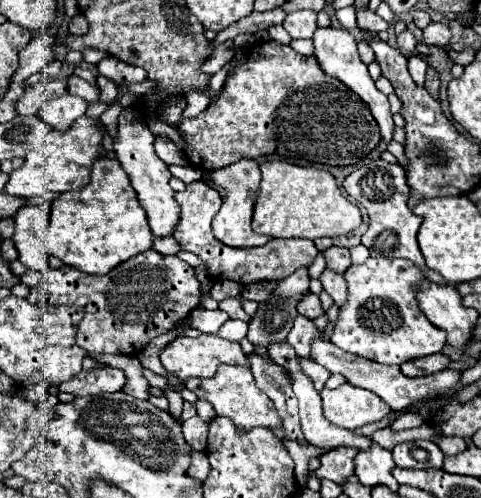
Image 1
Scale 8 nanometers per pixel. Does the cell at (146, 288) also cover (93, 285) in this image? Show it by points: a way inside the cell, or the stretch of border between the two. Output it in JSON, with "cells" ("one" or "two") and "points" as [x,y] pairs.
{"cells":"one","points":[[120,288]]}

